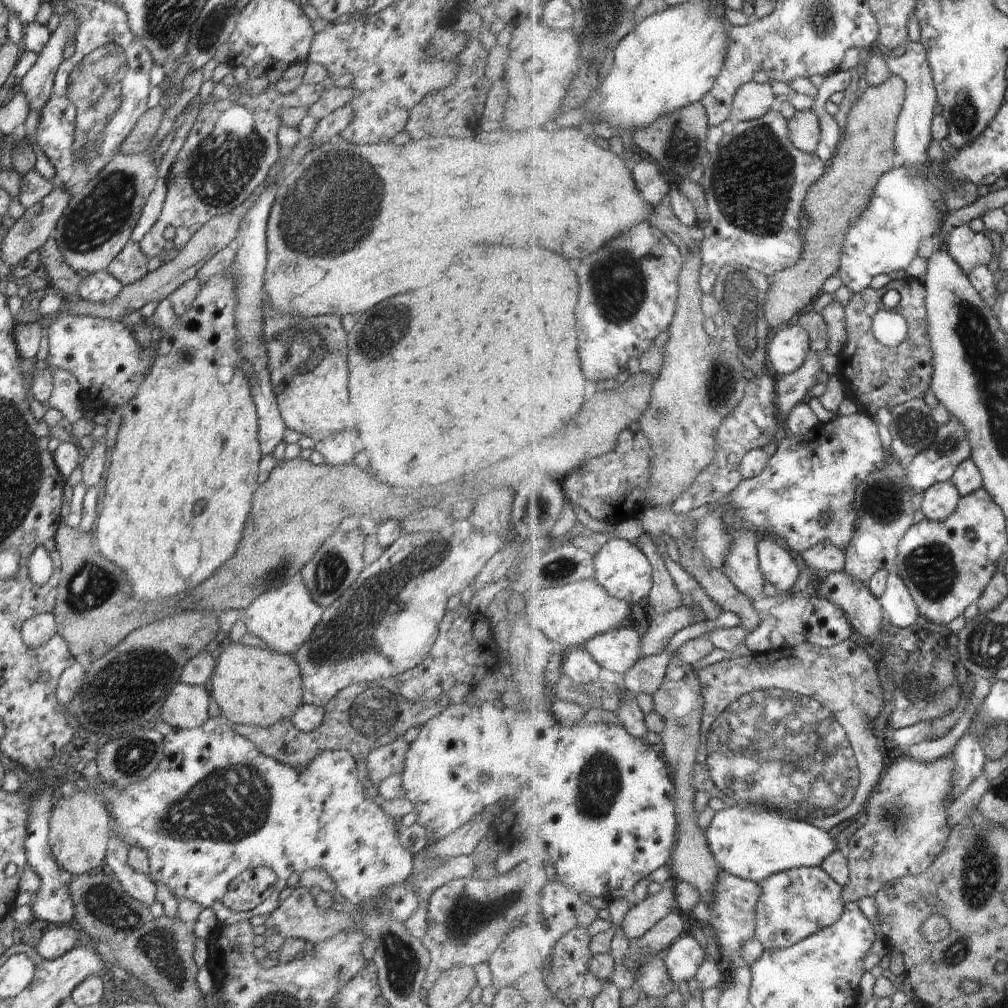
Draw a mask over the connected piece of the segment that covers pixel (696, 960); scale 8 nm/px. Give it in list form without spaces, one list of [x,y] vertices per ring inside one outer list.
[[[684,934],[664,953],[668,970],[672,970],[672,980],[676,984],[692,980],[707,961],[706,951],[702,949],[695,936]]]

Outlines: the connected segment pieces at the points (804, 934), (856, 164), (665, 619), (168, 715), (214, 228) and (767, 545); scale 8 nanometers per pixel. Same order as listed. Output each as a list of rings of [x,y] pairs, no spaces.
[[[820,866],[778,872],[764,880],[762,886],[764,890],[757,906],[758,930],[755,937],[767,949],[792,948],[809,936],[838,924],[846,912],[845,888]]]
[[[898,75],[890,76],[890,80],[880,86],[869,86],[867,91],[854,104],[848,113],[848,121],[843,124],[843,137],[838,144],[838,152],[829,163],[829,171],[824,178],[813,186],[809,198],[805,202],[805,215],[802,216],[802,236],[806,236],[809,247],[806,248],[806,256],[802,263],[786,268],[770,279],[768,302],[766,303],[766,318],[770,322],[770,328],[784,328],[786,323],[798,314],[822,292],[824,284],[836,276],[841,271],[842,255],[844,254],[844,242],[852,226],[864,216],[864,212],[870,208],[876,196],[878,182],[891,170],[899,165],[897,130],[898,119],[901,118],[902,111],[908,95],[908,84],[904,78]]]
[[[683,604],[682,608],[672,610],[672,612],[654,613],[651,625],[648,631],[644,632],[644,640],[642,640],[644,657],[662,654],[668,648],[668,644],[672,642],[672,638],[680,630],[705,621],[706,619],[698,622],[695,616],[695,610]]]
[[[181,681],[174,684],[170,696],[162,704],[160,721],[173,729],[192,729],[202,726],[208,717],[209,688],[189,685]]]
[[[256,190],[252,192],[252,196],[250,196],[248,200],[244,200],[242,204],[233,208],[230,212],[214,216],[212,220],[204,224],[204,226],[188,240],[188,244],[186,244],[182,250],[179,250],[179,254],[173,260],[162,264],[162,266],[159,266],[152,272],[148,271],[142,280],[138,280],[138,282],[134,282],[134,284],[129,284],[128,286],[123,286],[122,292],[120,292],[114,300],[110,300],[110,302],[106,302],[106,304],[94,304],[83,298],[80,298],[78,302],[71,302],[67,298],[62,308],[60,308],[56,314],[45,314],[41,309],[24,310],[22,307],[20,312],[13,317],[15,326],[18,327],[22,326],[22,324],[36,322],[42,329],[44,328],[44,320],[42,320],[42,317],[52,317],[52,320],[55,320],[55,318],[60,316],[60,311],[65,311],[66,314],[76,316],[94,316],[101,319],[121,321],[122,318],[126,318],[130,312],[139,311],[145,304],[161,301],[163,298],[170,298],[170,294],[182,286],[186,280],[194,278],[196,272],[198,272],[210,258],[213,258],[216,252],[220,252],[220,250],[226,248],[226,246],[233,246],[234,240],[236,236],[238,236],[238,230],[242,228],[240,224],[242,224],[244,216],[248,214],[248,210],[250,210],[250,208],[254,206],[254,202],[258,200],[258,196],[260,196],[260,194],[258,190]]]
[[[761,535],[759,552],[762,572],[765,572],[767,580],[777,588],[778,593],[794,588],[802,576],[802,570],[792,554],[780,544],[780,540],[774,536]]]

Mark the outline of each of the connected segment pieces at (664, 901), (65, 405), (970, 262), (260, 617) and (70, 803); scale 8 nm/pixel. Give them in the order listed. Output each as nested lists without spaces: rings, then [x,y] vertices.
[[[668,880],[660,893],[649,896],[629,910],[622,925],[630,940],[642,938],[661,920],[678,910],[676,898],[678,884],[674,885],[673,881]]]
[[[48,367],[53,378],[53,392],[46,405],[50,409],[58,409],[68,420],[70,426],[83,417],[80,401],[81,386],[73,374],[61,368]]]
[[[962,224],[952,229],[948,242],[949,251],[966,274],[978,266],[994,266],[994,242],[985,232],[975,232],[970,224]]]
[[[299,578],[294,584],[286,584],[282,588],[273,588],[258,596],[247,609],[242,611],[241,618],[247,632],[256,636],[266,644],[266,649],[280,654],[295,655],[303,644],[308,642],[314,628],[322,620],[323,610],[312,600],[306,584]]]
[[[89,791],[70,798],[55,797],[49,818],[48,840],[57,863],[71,875],[88,874],[105,860],[111,837],[111,820],[104,805]]]

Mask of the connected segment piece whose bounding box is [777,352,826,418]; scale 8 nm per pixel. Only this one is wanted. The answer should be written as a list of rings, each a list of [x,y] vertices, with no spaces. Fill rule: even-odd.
[[[812,352],[804,367],[777,381],[780,416],[788,416],[797,404],[808,400],[810,390],[820,383],[820,374],[826,372],[820,354]]]

